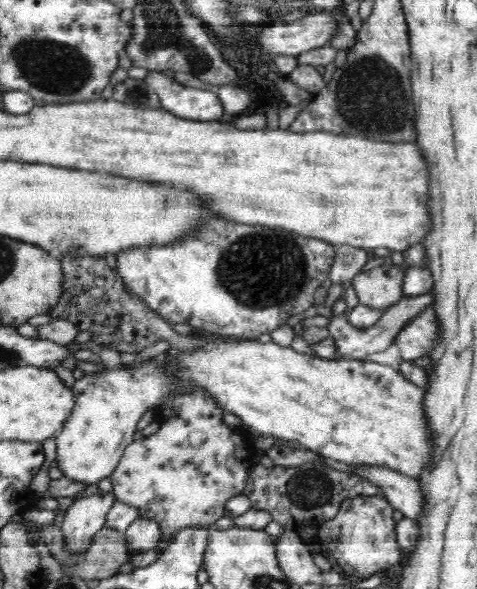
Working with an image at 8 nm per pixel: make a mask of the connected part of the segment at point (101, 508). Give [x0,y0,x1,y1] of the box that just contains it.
[59,490,115,551]

